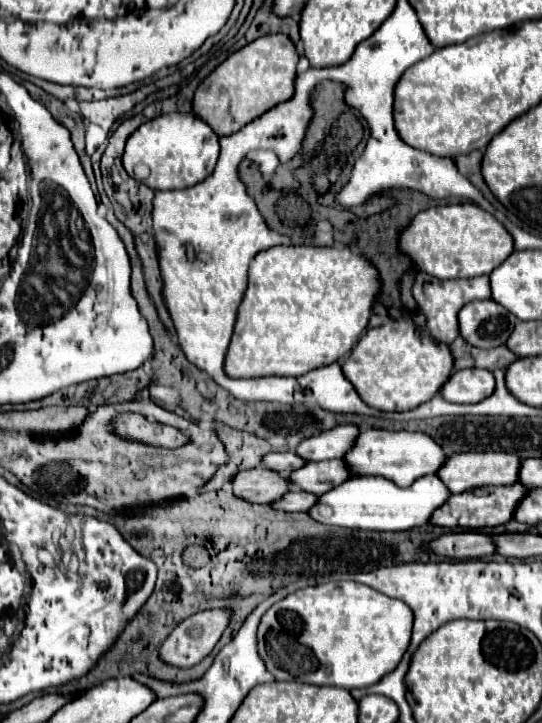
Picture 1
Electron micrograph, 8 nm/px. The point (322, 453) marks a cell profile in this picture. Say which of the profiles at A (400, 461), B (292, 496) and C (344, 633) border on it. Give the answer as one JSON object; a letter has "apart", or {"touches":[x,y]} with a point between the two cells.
{"A":{"touches":[351,445]},"B":"apart","C":"apart"}

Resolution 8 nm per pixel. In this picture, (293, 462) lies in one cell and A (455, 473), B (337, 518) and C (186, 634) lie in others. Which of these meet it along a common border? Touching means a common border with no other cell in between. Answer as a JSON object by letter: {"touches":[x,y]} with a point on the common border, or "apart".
{"A":"apart","B":"apart","C":"apart"}

